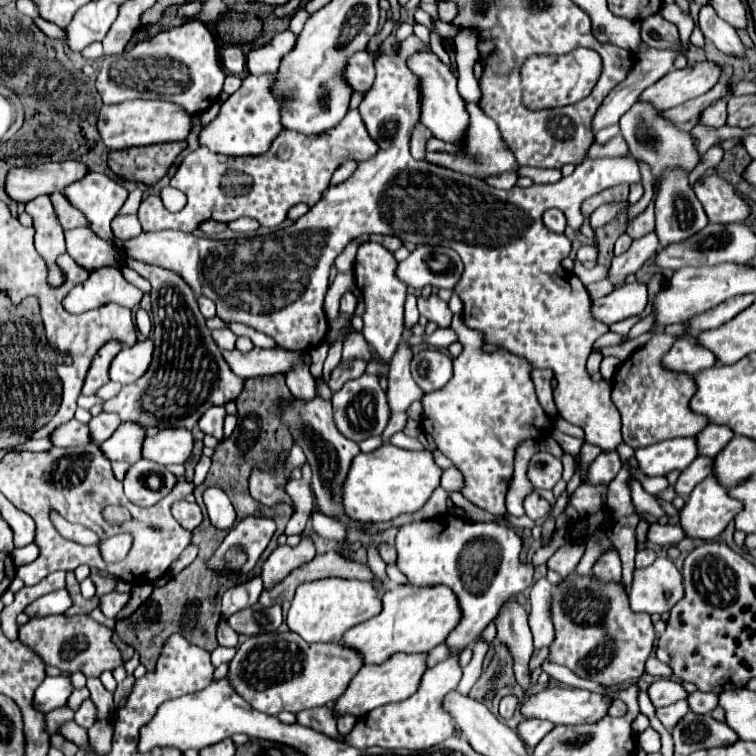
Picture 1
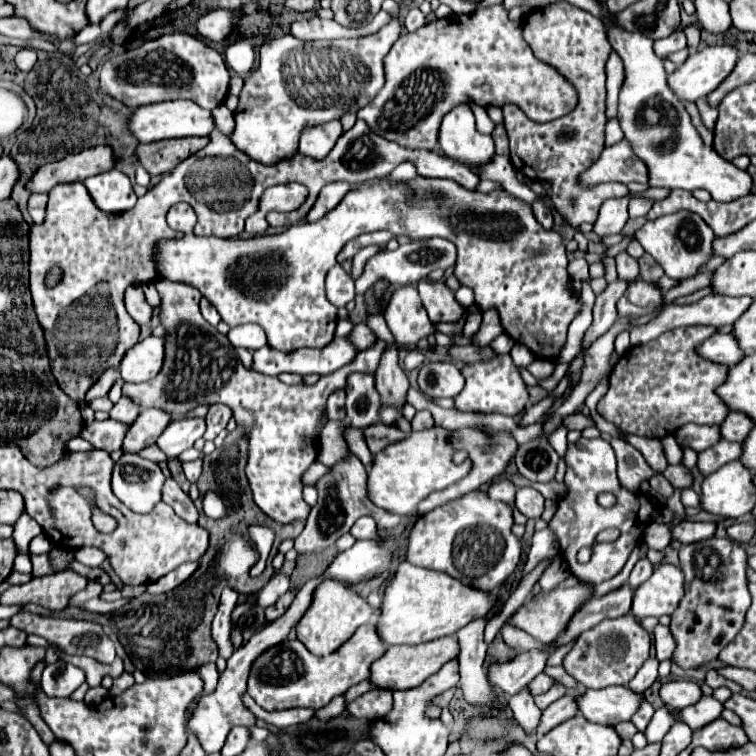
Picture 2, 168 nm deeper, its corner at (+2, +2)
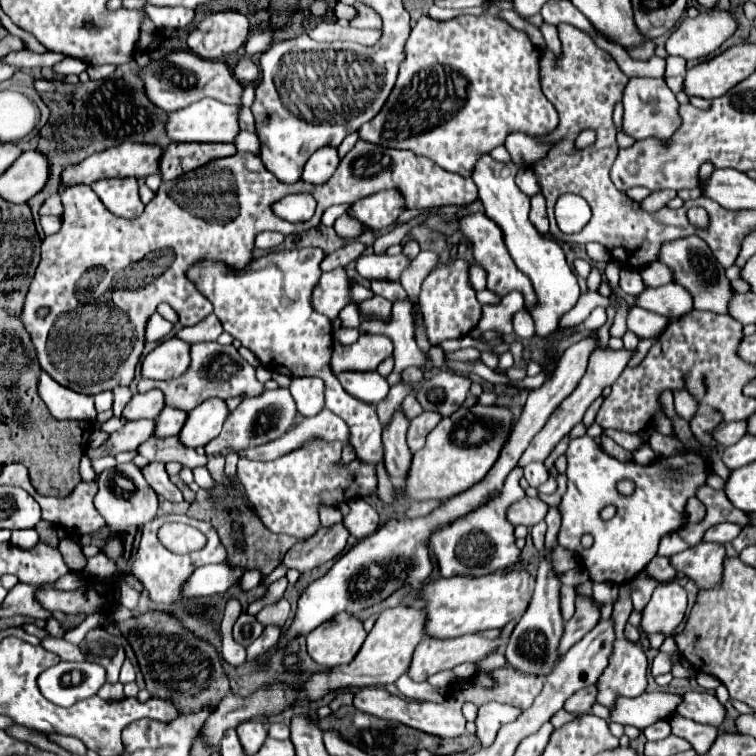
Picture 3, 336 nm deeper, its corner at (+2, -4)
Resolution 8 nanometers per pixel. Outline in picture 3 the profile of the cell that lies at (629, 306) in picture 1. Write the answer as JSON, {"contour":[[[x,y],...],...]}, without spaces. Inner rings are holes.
{"contour":[[[676,282],[644,290],[636,298],[636,306],[646,308],[650,312],[658,312],[662,316],[670,316],[670,318],[680,318],[692,312],[694,308],[692,294],[688,294],[688,290],[684,286],[678,286]]]}

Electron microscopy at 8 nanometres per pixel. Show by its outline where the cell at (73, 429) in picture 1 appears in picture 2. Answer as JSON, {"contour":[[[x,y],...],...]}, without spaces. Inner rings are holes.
{"contour":[[[94,420],[92,424],[84,424],[84,428],[80,430],[80,438],[90,442],[94,448],[114,452],[120,450],[126,430],[128,426],[116,420],[102,420],[102,422]]]}

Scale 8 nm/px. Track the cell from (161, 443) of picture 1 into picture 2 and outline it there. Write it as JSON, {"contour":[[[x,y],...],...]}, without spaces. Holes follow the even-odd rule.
{"contour":[[[190,418],[190,420],[172,420],[164,432],[158,436],[156,446],[168,456],[176,458],[184,450],[188,450],[198,438],[202,438],[206,430],[206,424],[202,418]]]}

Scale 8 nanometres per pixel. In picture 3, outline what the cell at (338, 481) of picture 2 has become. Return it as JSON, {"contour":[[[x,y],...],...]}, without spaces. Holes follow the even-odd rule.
{"contour":[[[340,524],[332,526],[332,528],[318,528],[318,532],[300,544],[294,544],[282,564],[288,570],[298,570],[298,572],[308,572],[328,560],[332,560],[334,556],[338,556],[348,540],[348,530]]]}

